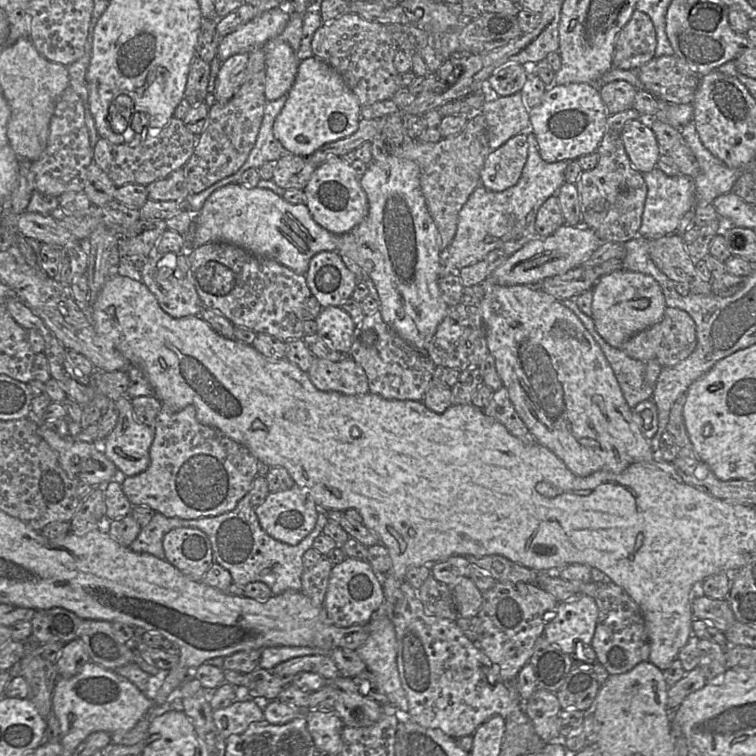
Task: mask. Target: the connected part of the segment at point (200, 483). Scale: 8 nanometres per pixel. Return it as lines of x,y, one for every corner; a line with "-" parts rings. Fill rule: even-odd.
188,405
178,412
171,412
162,406
156,417
154,432
155,436
149,450
150,464
148,468
138,475
129,476
122,479
122,490
133,506
147,506
155,512
161,513
170,518
177,517
181,519
198,519
217,516
235,509
238,502
249,493
252,483
258,475
257,471
259,461
249,452
246,447
233,441
220,430
199,423
196,418
196,410
194,406

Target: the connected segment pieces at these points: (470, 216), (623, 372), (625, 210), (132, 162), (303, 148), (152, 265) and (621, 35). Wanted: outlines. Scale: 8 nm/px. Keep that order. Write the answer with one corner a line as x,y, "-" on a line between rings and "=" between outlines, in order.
533,132
528,135
528,143
527,162
517,184
501,192
478,186
464,204
459,213
456,234
442,252
449,272
459,274
462,268
483,260
494,249
500,249
511,256
538,237
535,230
537,212
550,196
557,196
557,191
566,182
565,171
571,160
553,163
544,161
=
565,299
562,303
573,311
604,352
620,385
627,404
631,409
639,403
651,399
654,387
645,381
646,362
631,358
622,349
612,347
597,332
592,316
583,313
575,299
=
607,130
597,148
598,163
592,170
582,171
575,182
581,204
584,224
591,228
602,242
621,242
636,237
641,226
642,214
647,196
647,185
642,173
631,164
625,150
621,132
=
175,116
153,137
146,137
140,142
134,137
130,144
113,144
99,138
93,151
93,161
108,175
116,187
128,183
148,184
164,179
173,171
183,168
192,156
198,135
191,133
182,119
=
313,55
299,63
288,99
274,121
273,134
287,152
309,157
323,145
355,133
362,119
361,110
357,95
342,75
=
154,247
151,255
140,264
141,281
171,317
200,317
205,307
192,283
191,272
184,277
177,265
175,268
163,267
163,256
155,252
=
634,10
616,37
613,67
636,70
655,57
656,47
657,34
651,18

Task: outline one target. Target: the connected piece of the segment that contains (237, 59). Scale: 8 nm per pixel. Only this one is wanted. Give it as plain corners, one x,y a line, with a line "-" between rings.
239,53
223,61
218,72
214,90
214,100
219,103
229,101
242,85
249,62
249,53

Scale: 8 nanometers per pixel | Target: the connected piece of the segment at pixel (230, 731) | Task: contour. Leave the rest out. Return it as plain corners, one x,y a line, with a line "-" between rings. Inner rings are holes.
240,696
230,706
213,710
212,717
220,735
226,740
230,735
243,733
252,723
264,721
263,704

